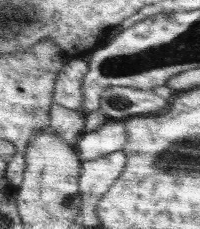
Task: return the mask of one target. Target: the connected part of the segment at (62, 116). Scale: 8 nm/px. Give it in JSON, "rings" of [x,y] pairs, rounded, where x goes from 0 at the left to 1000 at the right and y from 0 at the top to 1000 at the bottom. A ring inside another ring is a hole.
{"rings":[[[260,445],[245,480],[240,563],[285,581],[305,616],[370,633],[420,581],[425,502],[400,476],[335,476],[295,450]]]}

